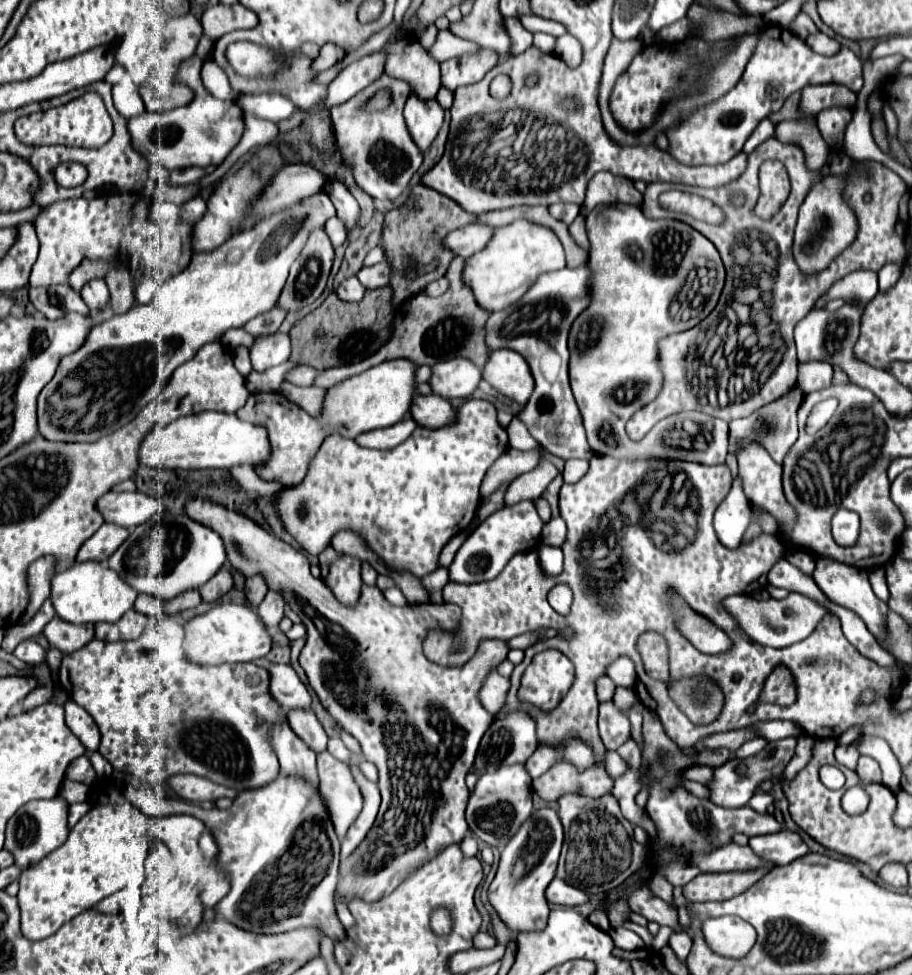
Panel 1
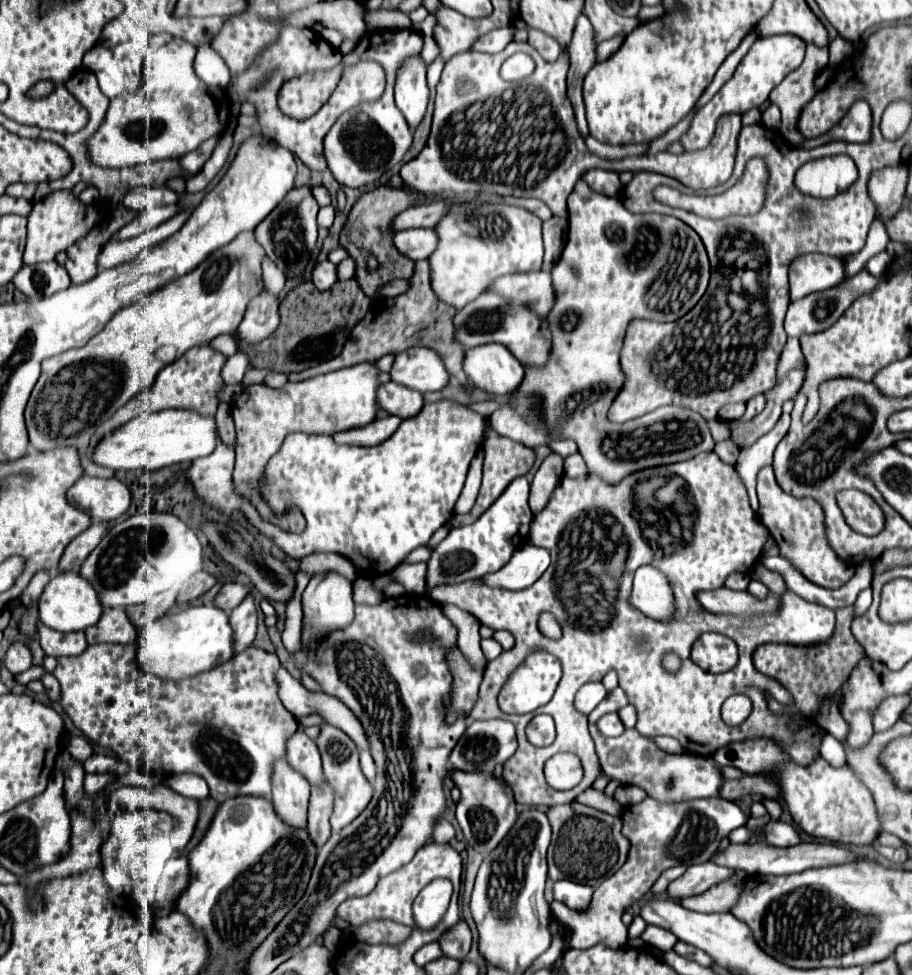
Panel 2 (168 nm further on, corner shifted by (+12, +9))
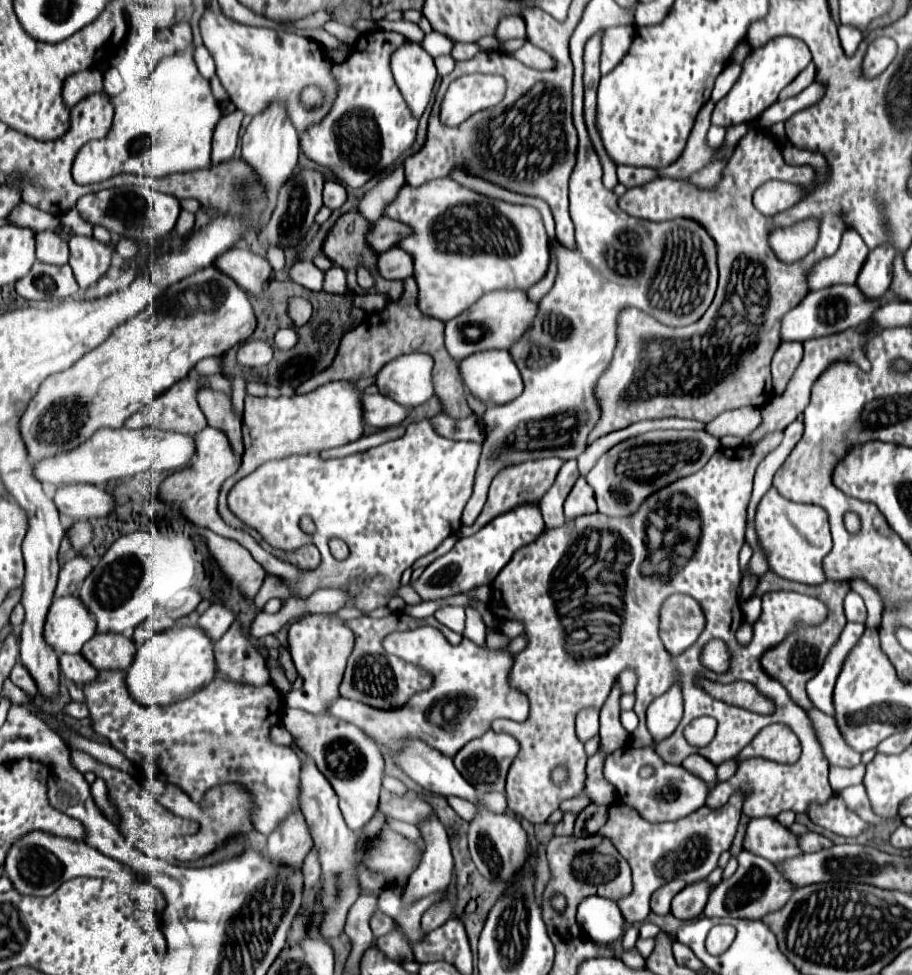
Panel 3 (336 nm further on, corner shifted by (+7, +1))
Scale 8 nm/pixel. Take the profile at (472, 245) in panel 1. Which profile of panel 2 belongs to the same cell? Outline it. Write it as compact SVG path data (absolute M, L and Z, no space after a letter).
M404 229L396 231L394 245L412 261L430 257L436 251L436 229Z

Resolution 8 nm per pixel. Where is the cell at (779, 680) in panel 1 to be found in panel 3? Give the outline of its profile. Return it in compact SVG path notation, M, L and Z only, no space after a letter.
M765 573L759 583L757 583L757 589L753 593L753 597L759 597L763 593L770 591L797 591L803 595L809 595L809 597L817 597L819 601L825 603L825 607L829 609L829 617L821 623L821 625L815 625L813 629L797 629L797 633L789 633L789 637L785 637L785 641L781 641L779 645L775 645L773 649L769 649L763 659L761 659L761 665L763 669L775 677L791 695L791 699L803 707L807 711L807 707L811 705L809 697L807 697L807 691L805 691L805 683L815 677L829 653L829 649L833 647L833 643L839 639L847 619L845 619L845 613L843 613L843 599L845 595L851 591L849 583L847 581L825 581L825 585L805 585L805 583L797 583L797 581L785 581L783 577L777 577L775 573Z

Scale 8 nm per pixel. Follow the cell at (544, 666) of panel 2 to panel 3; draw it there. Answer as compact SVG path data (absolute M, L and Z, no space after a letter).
M435 627L389 633L383 641L383 649L425 669L433 677L433 685L415 693L409 699L409 705L403 705L401 709L373 709L371 705L339 697L329 707L329 715L363 729L385 749L387 755L393 751L393 743L399 743L401 737L419 737L443 755L455 757L463 745L487 733L493 719L525 721L529 715L529 699L509 683L513 663L511 653L505 653L509 641L511 639L497 629L487 631L485 645L473 645L467 637L463 637L459 645L451 645Z

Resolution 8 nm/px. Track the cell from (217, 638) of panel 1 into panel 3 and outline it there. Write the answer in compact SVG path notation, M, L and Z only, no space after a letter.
M173 627L155 633L137 649L133 665L125 673L129 695L141 705L169 705L201 691L215 677L211 639L197 627Z

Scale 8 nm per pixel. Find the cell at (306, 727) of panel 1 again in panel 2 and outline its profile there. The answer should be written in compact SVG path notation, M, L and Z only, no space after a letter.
M300 727L292 737L288 737L288 761L290 765L300 771L310 785L320 785L324 775L322 775L322 761L320 761L320 751L318 745L304 733Z

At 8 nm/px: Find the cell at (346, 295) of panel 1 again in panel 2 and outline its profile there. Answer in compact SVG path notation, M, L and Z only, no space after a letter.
M322 261L314 267L312 271L312 283L320 289L320 291L326 291L326 289L332 289L332 285L338 281L338 271L336 271L336 265L330 263L330 261Z

